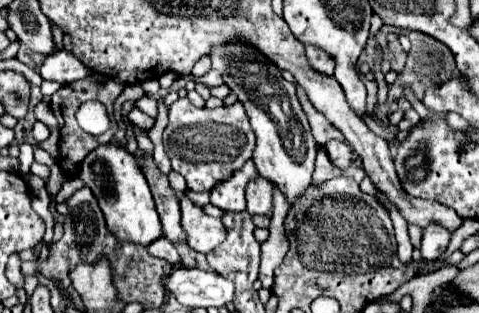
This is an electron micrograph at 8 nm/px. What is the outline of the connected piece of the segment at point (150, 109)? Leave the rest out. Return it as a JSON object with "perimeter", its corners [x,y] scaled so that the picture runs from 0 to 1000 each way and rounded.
{"perimeter":[[[296,307],[292,319],[284,319],[284,339],[288,339],[296,358],[305,358],[309,371],[317,371],[317,377],[326,377],[326,371],[330,371],[330,332],[326,332],[326,319],[322,319],[322,313]]]}

